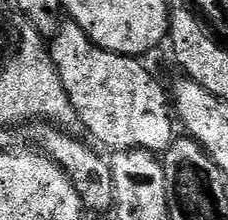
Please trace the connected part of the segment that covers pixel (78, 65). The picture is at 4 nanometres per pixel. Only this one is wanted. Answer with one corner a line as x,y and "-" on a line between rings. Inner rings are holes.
72,20
62,21
57,34
49,42
49,55
53,58
55,68
59,72
59,80
63,80
63,88
67,88
67,96
79,112
79,120
84,133
94,143
102,142
109,152
118,150
149,150
151,153
160,155
170,144
173,143
175,131
175,114
171,109
171,98
161,87
161,82
144,66
141,58
129,58
125,54
107,52
99,48
75,24

